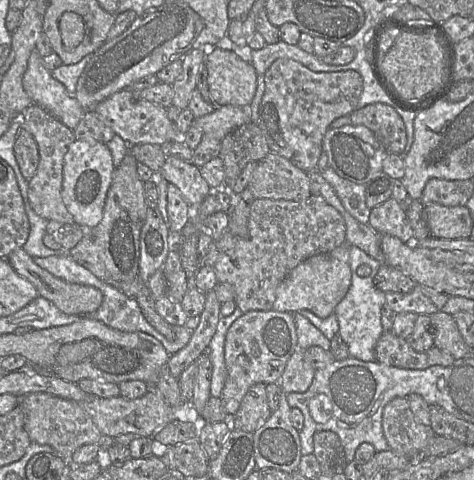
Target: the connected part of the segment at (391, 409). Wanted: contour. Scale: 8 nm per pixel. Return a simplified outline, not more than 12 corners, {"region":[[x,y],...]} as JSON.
{"region":[[407,397],[386,404],[390,449],[410,459],[437,436]]}

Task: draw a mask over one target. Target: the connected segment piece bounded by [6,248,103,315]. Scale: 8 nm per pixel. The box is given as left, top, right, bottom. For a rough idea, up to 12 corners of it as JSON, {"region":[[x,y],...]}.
{"region":[[22,248],[6,258],[40,296],[68,315],[91,315],[103,294],[66,282]]}

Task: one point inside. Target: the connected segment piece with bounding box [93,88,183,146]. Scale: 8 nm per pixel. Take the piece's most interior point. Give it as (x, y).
(136, 120)

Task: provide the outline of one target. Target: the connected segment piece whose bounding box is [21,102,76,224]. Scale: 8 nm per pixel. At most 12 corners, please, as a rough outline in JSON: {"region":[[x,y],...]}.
{"region":[[34,102],[21,114],[40,155],[32,209],[75,224],[62,199],[74,130]]}

